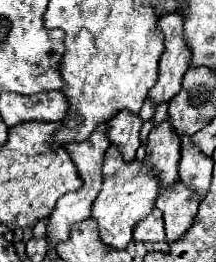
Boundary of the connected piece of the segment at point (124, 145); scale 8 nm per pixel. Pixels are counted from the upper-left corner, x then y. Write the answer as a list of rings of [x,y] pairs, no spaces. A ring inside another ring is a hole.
[[[119,111],[113,119],[109,119],[107,125],[111,143],[121,149],[125,161],[133,161],[139,147],[139,131],[143,125],[141,117],[131,111]]]

